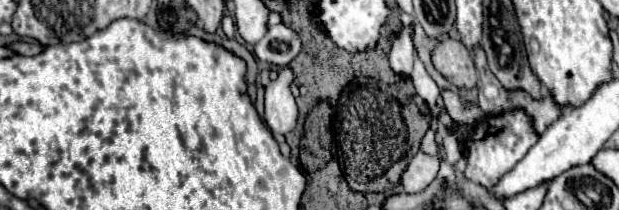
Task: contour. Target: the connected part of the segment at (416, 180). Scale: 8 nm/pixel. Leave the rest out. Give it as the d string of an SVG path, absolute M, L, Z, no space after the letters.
M429 114L429 124L431 124L431 130L435 130L435 142L437 142L439 150L437 150L435 156L419 152L411 160L411 164L409 164L409 168L407 168L407 172L403 176L403 188L405 188L407 194L423 192L435 180L435 176L439 172L439 166L445 160L443 134L439 134L439 118L435 114Z

